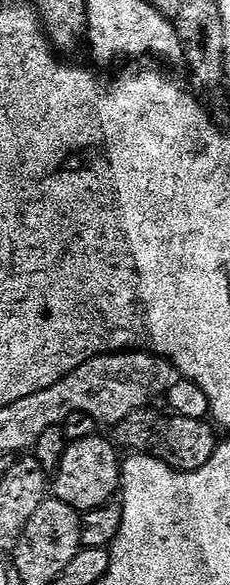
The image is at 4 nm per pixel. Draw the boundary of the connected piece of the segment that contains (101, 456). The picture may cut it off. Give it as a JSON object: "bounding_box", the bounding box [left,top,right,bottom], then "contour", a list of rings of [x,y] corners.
{"bounding_box":[51,436,121,512],"contour":[[[94,436],[70,441],[65,447],[61,462],[55,466],[57,475],[54,478],[52,475],[51,478],[52,493],[75,511],[84,512],[110,505],[118,493],[121,484],[119,451],[108,437],[105,438]]]}

